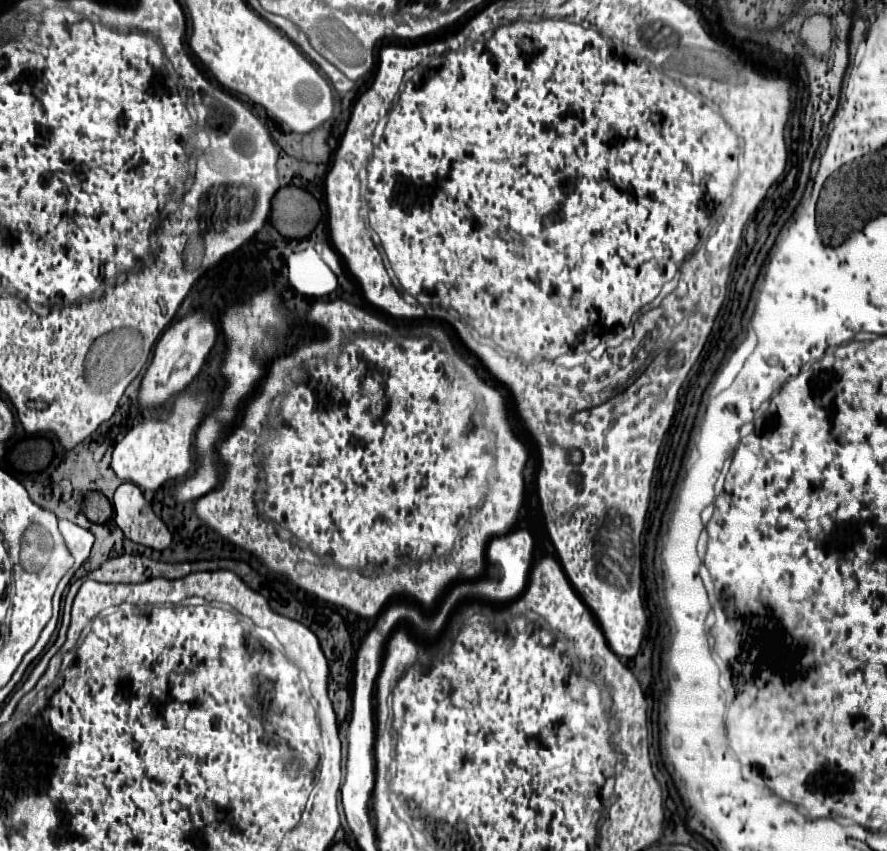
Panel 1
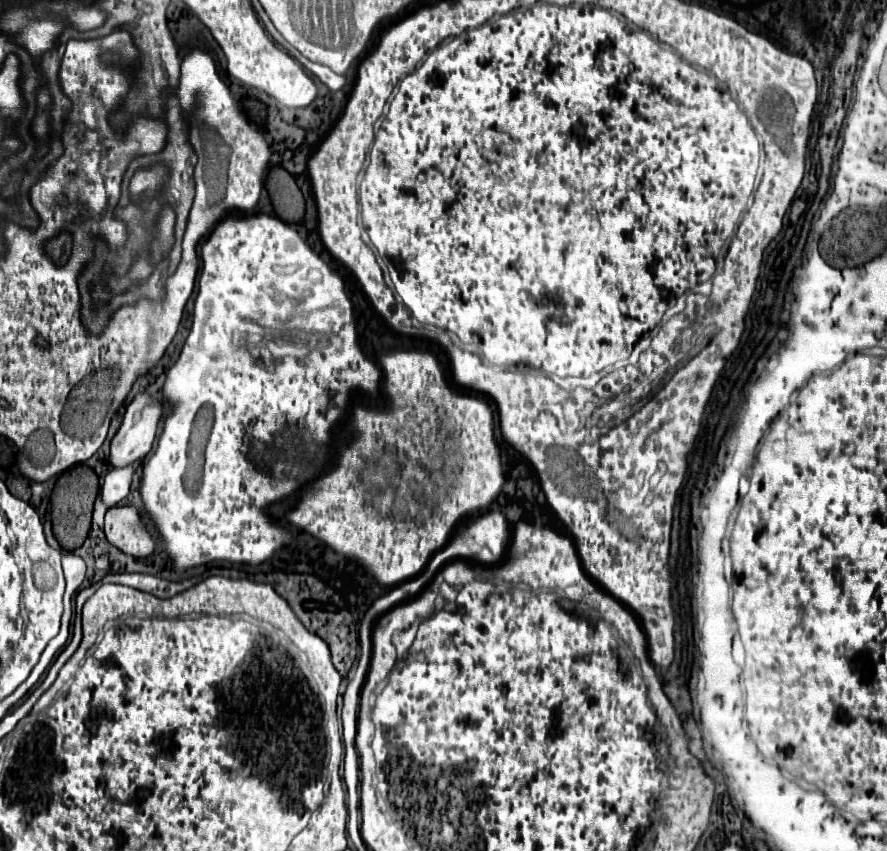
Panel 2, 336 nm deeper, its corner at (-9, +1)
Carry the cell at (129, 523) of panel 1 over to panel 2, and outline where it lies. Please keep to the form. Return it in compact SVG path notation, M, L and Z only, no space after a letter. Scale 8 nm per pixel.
M133 504L113 506L107 510L105 536L113 546L135 558L145 558L155 550L155 538L149 534Z

